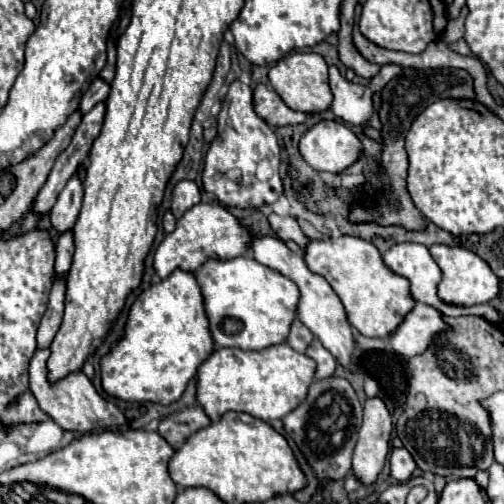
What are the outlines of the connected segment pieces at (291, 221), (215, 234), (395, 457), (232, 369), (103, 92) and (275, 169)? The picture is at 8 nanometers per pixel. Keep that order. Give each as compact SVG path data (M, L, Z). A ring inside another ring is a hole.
M271 214L269 216L269 222L271 222L271 228L275 230L275 234L281 238L281 240L293 240L297 242L297 246L301 248L301 252L305 254L307 250L307 244L311 242L305 232L301 230L299 222L293 218L293 216L279 216L279 214Z
M213 202L197 204L179 218L175 232L167 234L165 240L159 244L155 252L155 272L161 278L167 278L175 268L197 272L211 258L231 260L247 254L251 246L253 246L251 228L245 226L241 220L237 220L225 206Z
M401 446L401 448L393 448L389 462L391 462L391 476L393 476L397 482L407 482L407 480L411 478L413 470L417 468L413 456L411 456L409 450L403 448L403 446Z
M289 344L269 346L261 352L239 348L217 348L197 372L197 400L207 416L217 422L225 412L247 412L259 420L277 420L295 410L315 380L317 364L307 354L295 352Z
M95 78L93 84L89 86L89 90L83 94L81 104L79 104L79 112L87 114L97 102L105 102L105 98L109 96L109 84L105 84L101 78Z
M235 80L229 86L229 92L223 100L221 112L219 112L219 126L217 136L211 142L207 156L205 156L205 170L203 170L203 188L207 192L213 192L217 200L225 206L235 208L259 208L265 204L273 204L279 194L283 192L283 182L279 176L279 142L275 132L261 120L253 110L253 92L247 84ZM261 160L267 160L271 172L267 174L267 180L257 180L255 172Z

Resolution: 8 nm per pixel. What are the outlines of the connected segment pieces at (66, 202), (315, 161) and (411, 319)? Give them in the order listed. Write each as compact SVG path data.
M77 174L67 182L63 192L57 198L57 204L51 210L51 228L57 236L69 232L73 228L73 222L77 220L77 214L81 210L83 200L83 184L77 178Z
M321 120L307 130L299 142L303 158L319 172L339 174L361 156L357 134L337 120Z
M417 302L413 312L405 316L405 322L401 322L395 334L389 336L389 342L393 346L393 352L401 354L403 358L411 358L423 354L433 336L449 328L451 326L443 320L443 314L437 308Z

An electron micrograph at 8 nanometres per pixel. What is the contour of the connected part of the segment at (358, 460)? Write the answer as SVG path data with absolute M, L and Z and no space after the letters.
M367 398L363 426L353 452L353 472L363 484L373 484L381 474L391 442L393 422L387 404L379 398Z

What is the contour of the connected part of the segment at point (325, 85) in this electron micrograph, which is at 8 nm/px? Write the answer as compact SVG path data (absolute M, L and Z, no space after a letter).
M297 52L297 54L281 58L269 70L269 82L289 108L305 112L305 114L321 114L329 110L333 102L333 94L329 88L329 66L323 60L323 56L313 52Z

